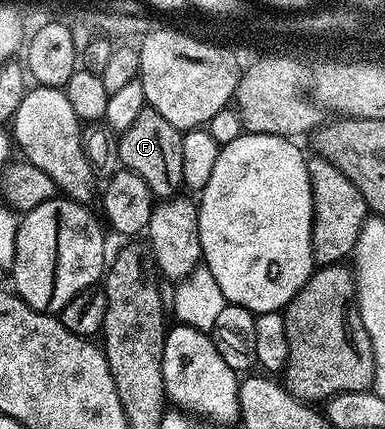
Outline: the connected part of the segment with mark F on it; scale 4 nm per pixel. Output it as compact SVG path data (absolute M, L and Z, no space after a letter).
M145 106L131 126L118 137L120 165L139 174L147 182L154 197L172 197L182 185L182 135L182 131L171 125L171 122L167 122L158 111Z

